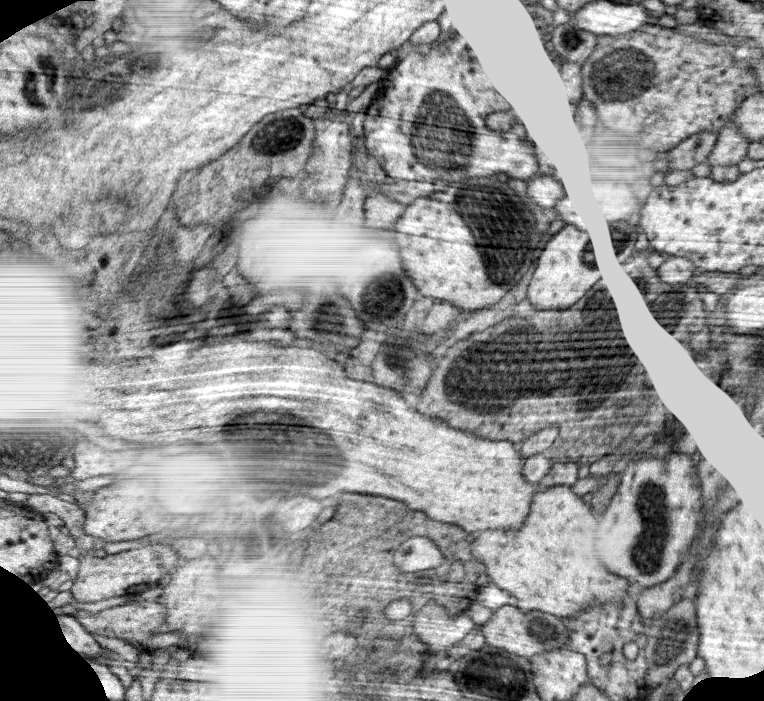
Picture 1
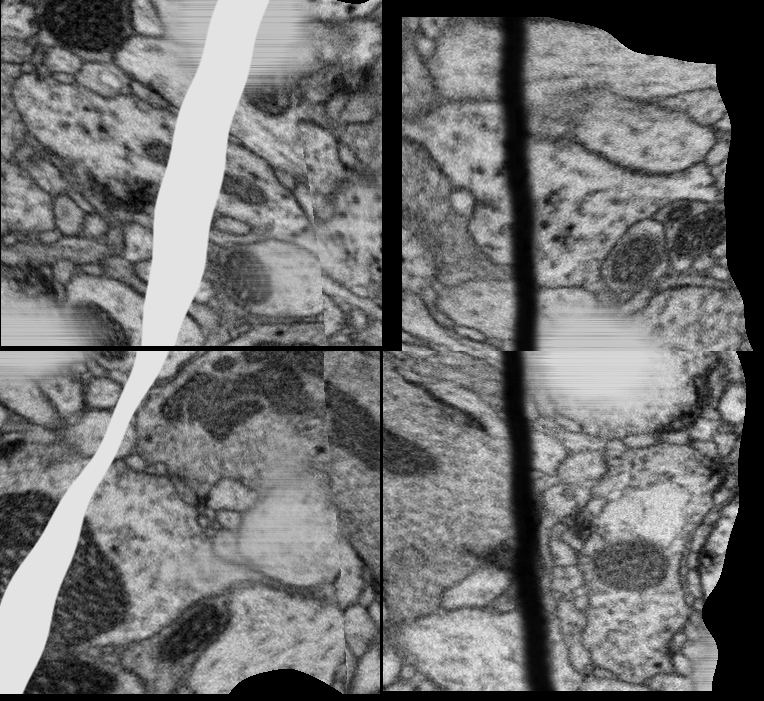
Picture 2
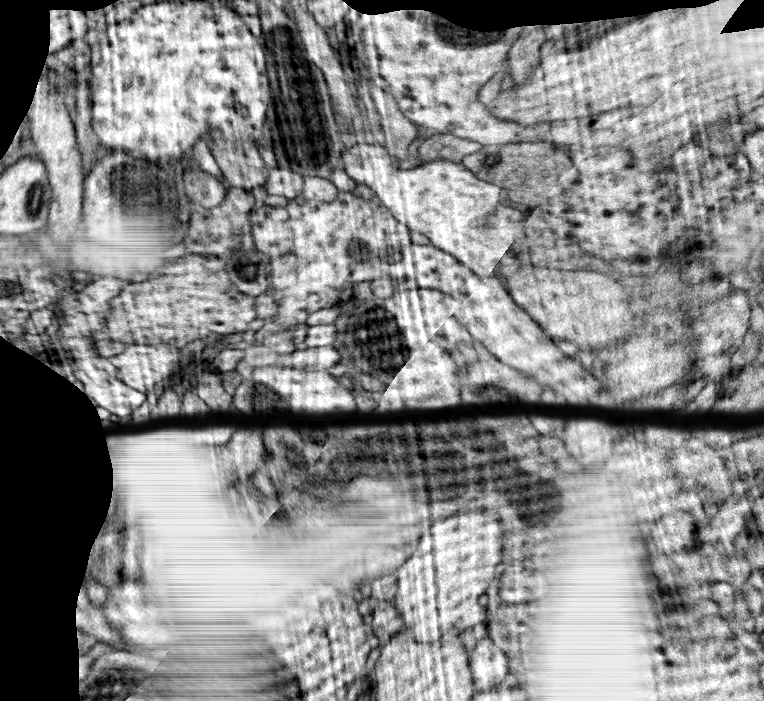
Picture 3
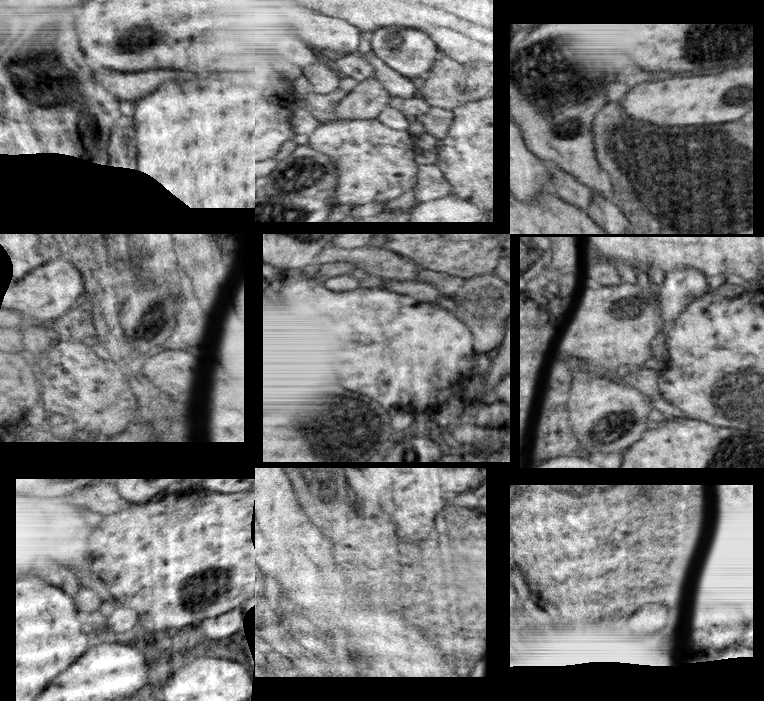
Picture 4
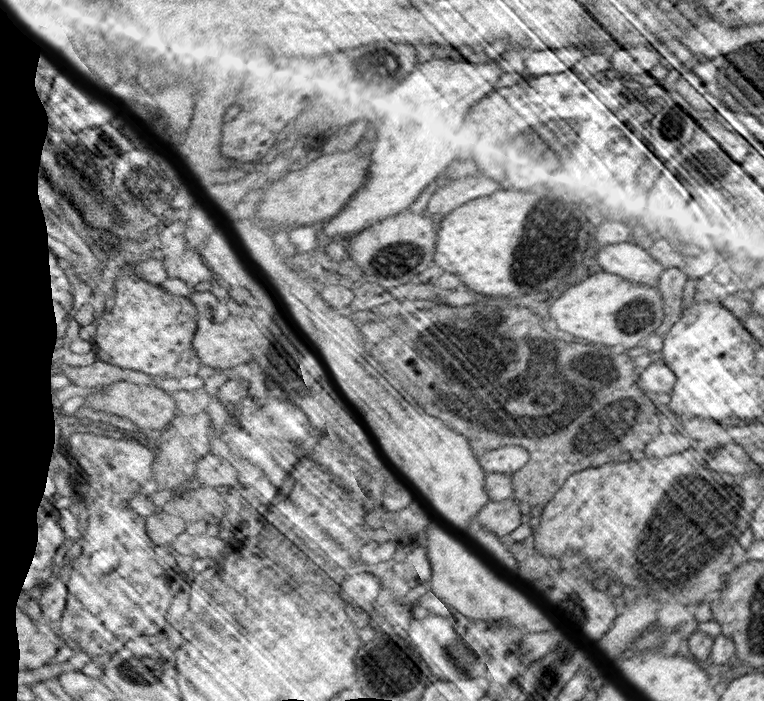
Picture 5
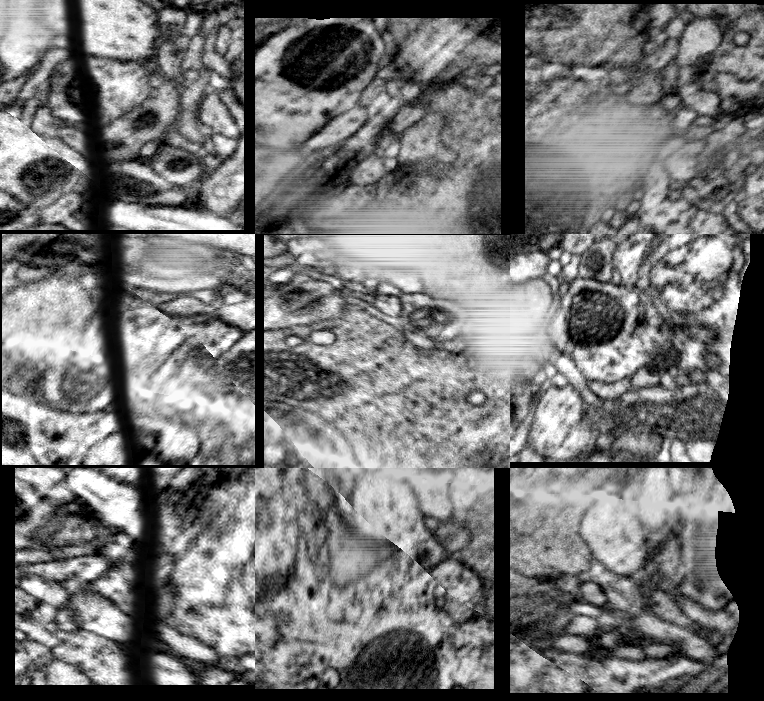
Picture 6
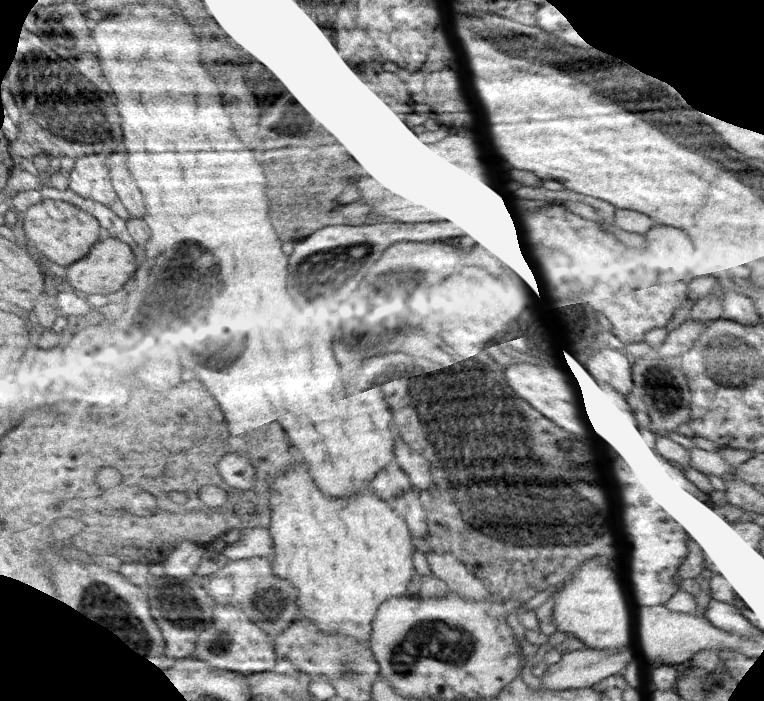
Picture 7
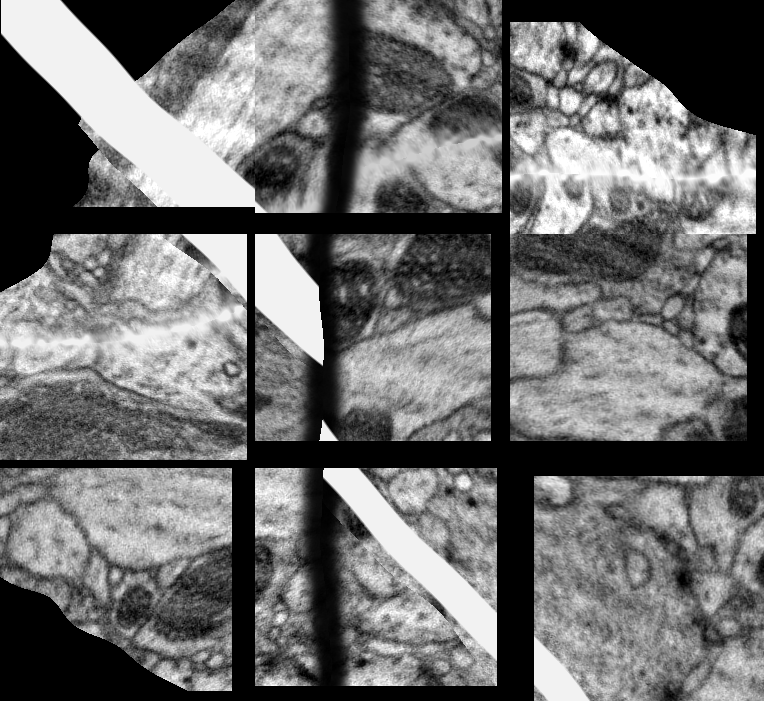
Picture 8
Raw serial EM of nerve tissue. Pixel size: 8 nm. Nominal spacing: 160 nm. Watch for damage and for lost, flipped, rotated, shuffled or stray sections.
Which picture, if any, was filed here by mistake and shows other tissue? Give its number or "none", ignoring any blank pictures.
6

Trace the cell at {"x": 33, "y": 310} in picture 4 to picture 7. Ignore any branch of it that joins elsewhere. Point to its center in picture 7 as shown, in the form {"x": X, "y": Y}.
{"x": 107, "y": 267}

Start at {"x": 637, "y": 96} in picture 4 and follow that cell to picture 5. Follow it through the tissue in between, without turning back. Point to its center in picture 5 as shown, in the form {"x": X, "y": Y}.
{"x": 604, "y": 309}

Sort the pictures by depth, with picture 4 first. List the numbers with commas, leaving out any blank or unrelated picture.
4, 8, 7, 1, 5, 3, 2

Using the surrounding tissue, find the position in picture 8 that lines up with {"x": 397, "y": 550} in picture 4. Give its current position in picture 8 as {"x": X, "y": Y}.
{"x": 281, "y": 403}

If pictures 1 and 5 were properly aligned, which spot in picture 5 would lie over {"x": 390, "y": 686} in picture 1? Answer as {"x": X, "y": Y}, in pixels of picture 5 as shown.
{"x": 302, "y": 637}

